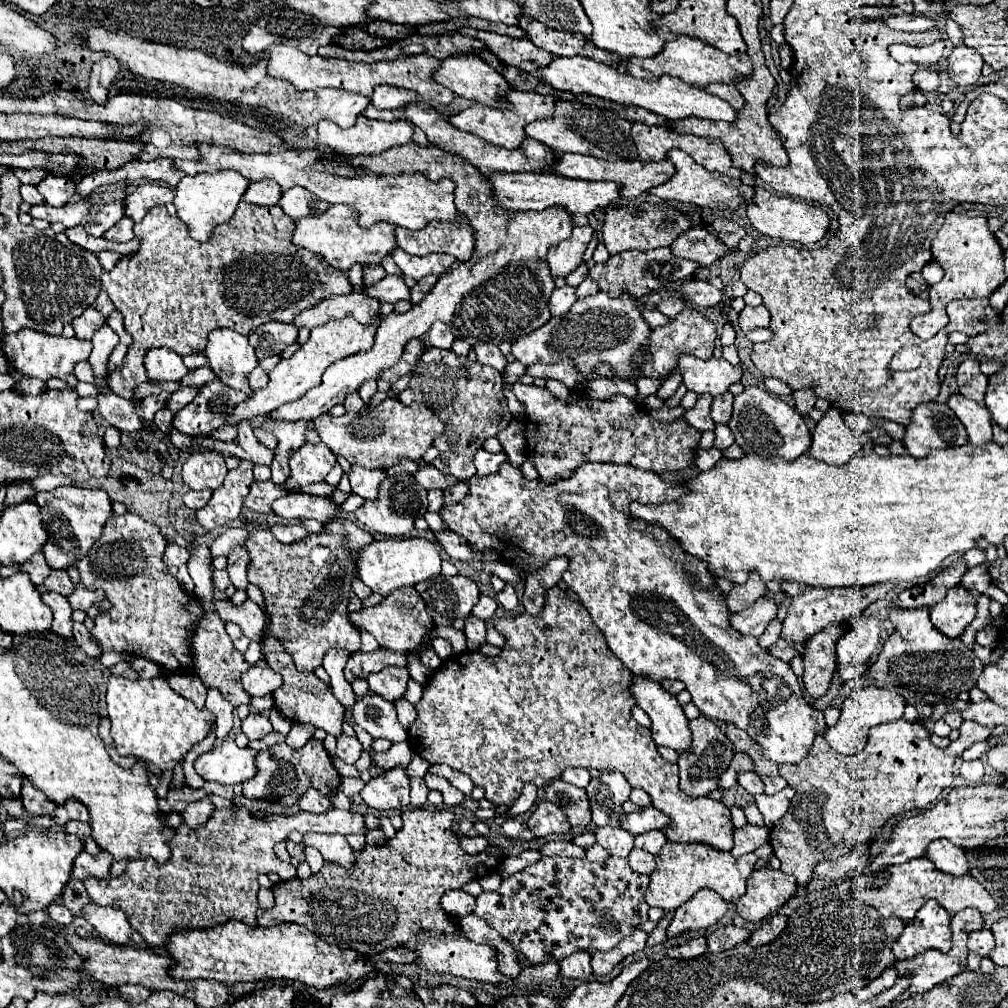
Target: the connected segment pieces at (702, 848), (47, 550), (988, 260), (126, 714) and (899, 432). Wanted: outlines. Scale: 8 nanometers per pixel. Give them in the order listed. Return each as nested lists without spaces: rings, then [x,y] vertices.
[[[665,843],[661,853],[655,855],[657,867],[651,873],[651,883],[645,893],[645,901],[649,907],[659,907],[663,911],[675,911],[679,905],[689,901],[697,891],[701,889],[713,889],[719,893],[721,899],[727,903],[737,901],[743,897],[747,879],[753,873],[753,865],[759,859],[764,859],[768,863],[769,857],[773,854],[773,849],[769,843],[757,848],[747,857],[733,857],[731,853],[721,853],[709,845],[701,843]]]
[[[55,487],[51,491],[39,491],[35,503],[41,509],[43,529],[49,533],[49,541],[43,547],[47,565],[51,569],[65,569],[77,559],[85,557],[95,539],[101,535],[105,521],[113,515],[111,501],[101,489],[79,489],[79,487]]]
[[[949,213],[943,227],[933,239],[933,259],[945,269],[945,277],[929,287],[929,303],[935,309],[945,309],[953,299],[983,299],[989,297],[1005,279],[1003,249],[987,227],[987,219]]]
[[[111,675],[107,683],[107,713],[111,721],[111,735],[119,755],[135,755],[159,769],[173,769],[191,747],[203,741],[215,723],[209,709],[197,709],[191,701],[169,687],[165,677],[129,681]]]
[[[875,419],[877,423],[881,423],[881,427],[887,431],[887,435],[895,441],[901,441],[903,435],[905,435],[905,427],[903,425],[897,425],[897,423],[891,423],[891,421],[885,421],[885,419]]]

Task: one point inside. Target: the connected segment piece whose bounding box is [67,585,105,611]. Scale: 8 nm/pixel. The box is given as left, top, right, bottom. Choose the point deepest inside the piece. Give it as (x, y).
(82, 599)

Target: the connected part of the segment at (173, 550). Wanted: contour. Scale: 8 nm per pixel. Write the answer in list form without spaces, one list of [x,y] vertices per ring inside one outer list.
[[[167,545],[165,549],[165,555],[163,555],[163,563],[165,565],[183,565],[189,561],[189,551],[185,547],[179,547],[179,545]]]

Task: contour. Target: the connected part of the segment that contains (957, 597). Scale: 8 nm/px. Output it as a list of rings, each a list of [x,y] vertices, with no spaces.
[[[961,585],[951,587],[947,591],[947,597],[939,601],[935,607],[931,607],[931,623],[935,625],[935,629],[939,629],[943,635],[951,639],[961,637],[969,623],[975,619],[975,615],[975,597]]]

